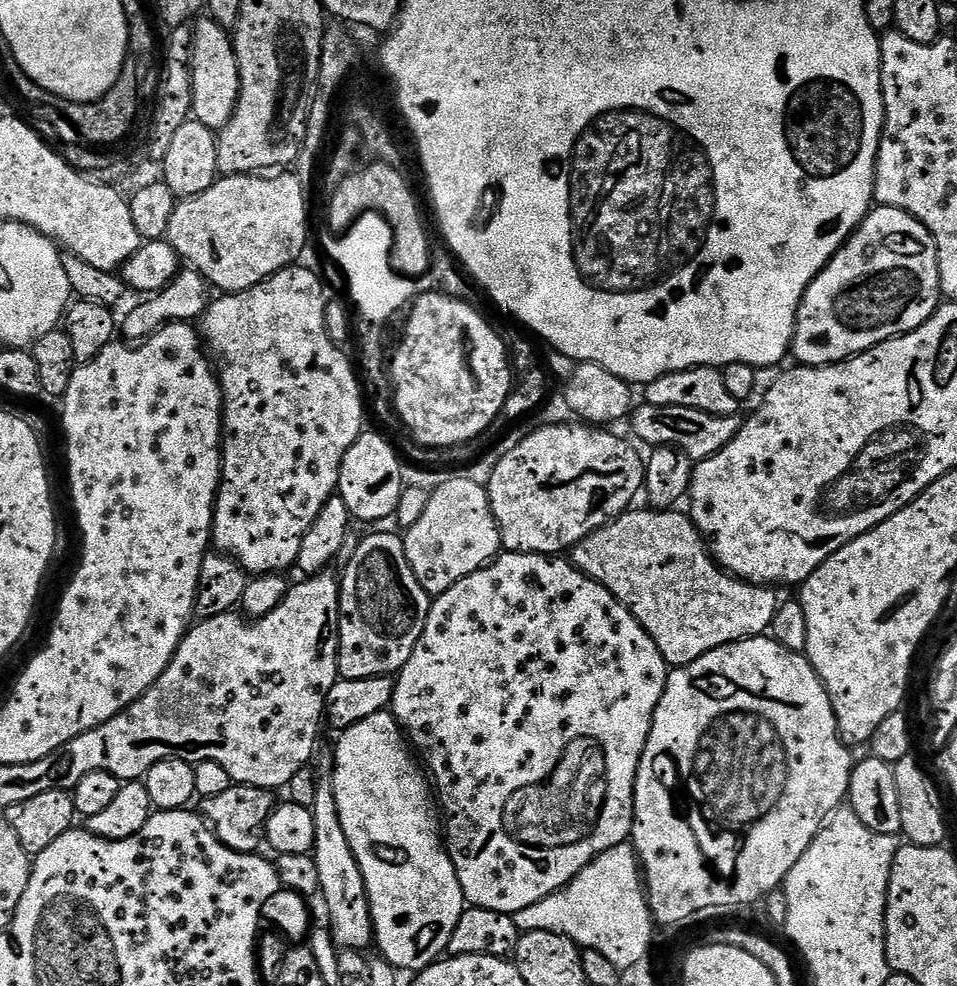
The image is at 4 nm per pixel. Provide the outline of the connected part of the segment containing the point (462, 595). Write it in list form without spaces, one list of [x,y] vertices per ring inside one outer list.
[[[504,550],[495,560],[462,578],[462,582],[454,582],[450,590],[433,599],[422,638],[418,638],[414,654],[410,654],[406,666],[395,677],[396,689],[390,711],[422,760],[424,755],[426,768],[428,763],[427,771],[446,821],[448,857],[458,874],[465,901],[471,907],[513,916],[518,910],[526,910],[526,906],[534,906],[534,902],[542,902],[542,898],[565,888],[598,854],[610,850],[610,846],[625,843],[631,837],[636,771],[669,671],[670,665],[665,662],[654,638],[646,634],[630,610],[626,610],[610,590],[579,572],[564,558]]]

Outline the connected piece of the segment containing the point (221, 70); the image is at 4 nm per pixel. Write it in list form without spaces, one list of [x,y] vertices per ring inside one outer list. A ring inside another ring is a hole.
[[[200,18],[194,24],[192,43],[192,116],[201,120],[207,128],[219,130],[230,122],[240,97],[240,67],[236,57],[236,46],[229,29],[221,26],[217,20]]]

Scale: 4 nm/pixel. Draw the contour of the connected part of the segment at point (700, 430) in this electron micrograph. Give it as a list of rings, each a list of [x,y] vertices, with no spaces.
[[[641,403],[630,416],[632,432],[638,439],[645,440],[648,446],[681,448],[693,462],[718,454],[722,446],[732,441],[741,423],[739,415],[715,416],[702,414],[702,410],[686,410],[686,406],[650,406],[646,403]]]

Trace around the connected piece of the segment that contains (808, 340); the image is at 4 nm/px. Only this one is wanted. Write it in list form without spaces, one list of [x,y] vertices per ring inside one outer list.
[[[873,207],[806,290],[796,315],[791,355],[796,355],[797,365],[806,368],[821,368],[849,360],[882,342],[913,332],[936,313],[941,303],[940,267],[930,230],[901,208]]]

